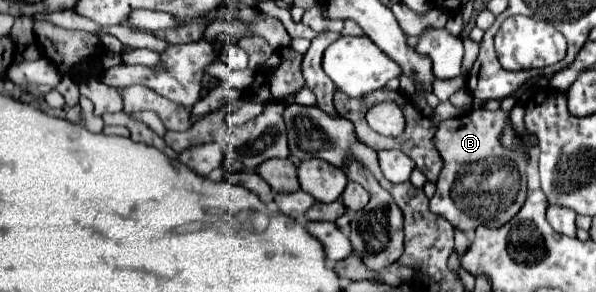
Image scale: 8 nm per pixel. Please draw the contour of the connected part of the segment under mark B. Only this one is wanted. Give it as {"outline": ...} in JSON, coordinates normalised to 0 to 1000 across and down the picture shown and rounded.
{"outline":[[[790,373],[770,401],[740,414],[733,435],[727,490],[743,545],[743,579],[720,709],[780,798],[797,791],[804,771],[847,771],[884,682],[884,545],[837,490],[837,455],[847,428],[847,380]]]}

